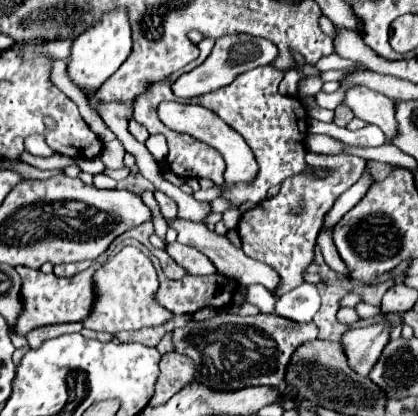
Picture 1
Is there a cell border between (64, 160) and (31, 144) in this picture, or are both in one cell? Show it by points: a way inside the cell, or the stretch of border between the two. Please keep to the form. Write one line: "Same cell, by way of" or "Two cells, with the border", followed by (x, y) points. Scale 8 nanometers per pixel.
Two cells, with the border (25, 150), (28, 153), (30, 153), (30, 155), (36, 157), (51, 157), (52, 155), (54, 155), (55, 152)

